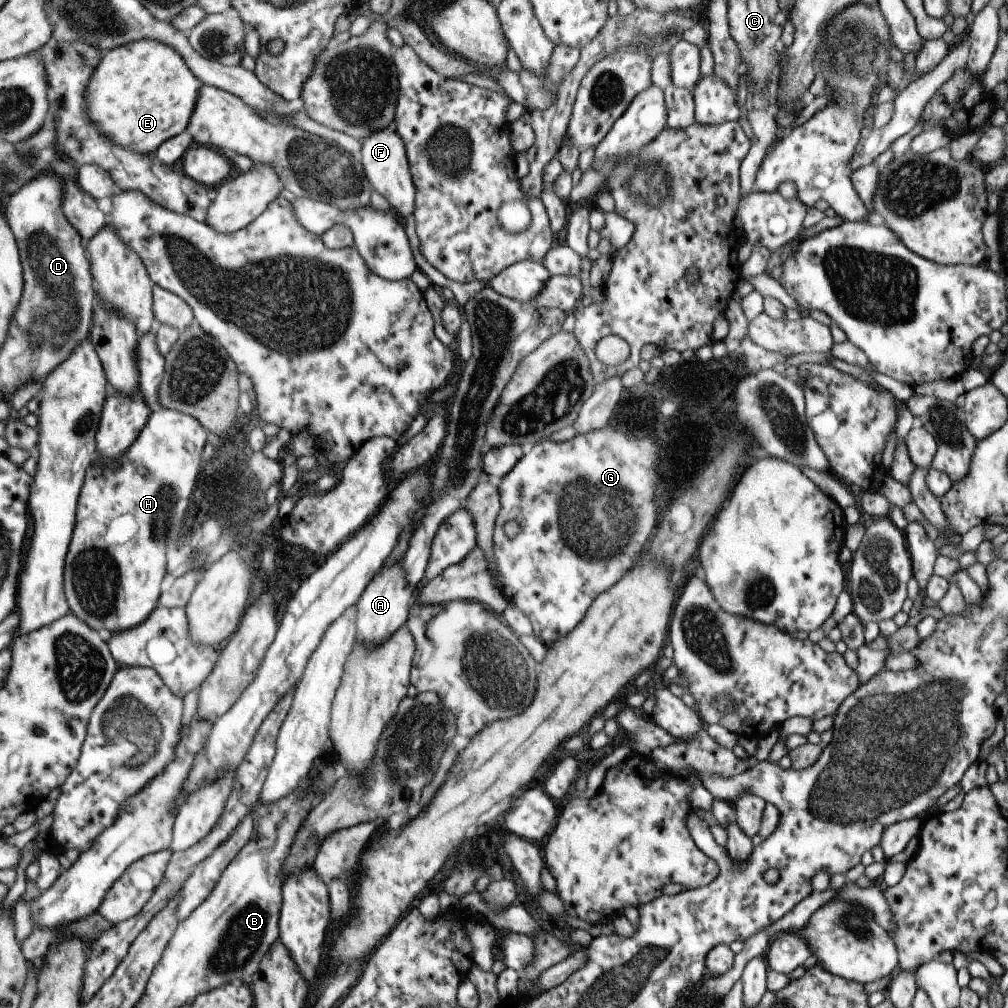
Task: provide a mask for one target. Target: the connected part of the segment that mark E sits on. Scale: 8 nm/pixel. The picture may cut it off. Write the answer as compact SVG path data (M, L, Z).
M143 39L105 52L86 88L92 123L115 144L133 152L151 154L170 138L185 132L194 113L203 82L173 47Z

